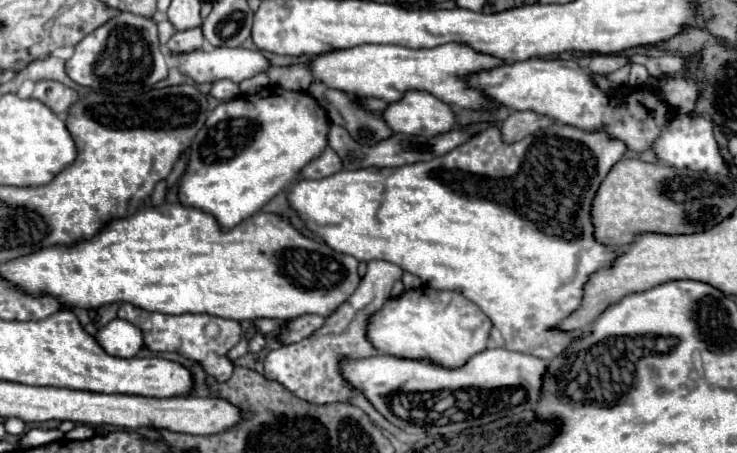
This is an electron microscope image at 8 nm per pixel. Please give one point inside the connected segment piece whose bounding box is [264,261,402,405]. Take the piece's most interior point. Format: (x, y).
(310, 368)

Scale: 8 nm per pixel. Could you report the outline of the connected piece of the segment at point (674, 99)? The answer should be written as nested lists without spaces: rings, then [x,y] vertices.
[[[672,77],[668,79],[668,105],[676,109],[676,113],[690,113],[698,99],[698,85],[694,81]]]

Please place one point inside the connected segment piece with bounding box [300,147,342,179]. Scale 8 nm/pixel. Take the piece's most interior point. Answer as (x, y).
(328, 163)

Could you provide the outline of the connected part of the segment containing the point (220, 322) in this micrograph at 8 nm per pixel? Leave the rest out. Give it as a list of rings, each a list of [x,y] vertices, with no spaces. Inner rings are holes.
[[[122,303],[118,309],[118,317],[134,323],[144,333],[144,345],[150,351],[178,351],[190,359],[198,359],[205,371],[218,379],[219,382],[228,381],[231,377],[234,365],[227,358],[226,353],[238,345],[242,327],[238,321],[220,319],[212,315],[194,315],[194,313],[182,313],[182,315],[164,315],[164,313],[150,313],[146,309],[134,307],[130,303]]]

